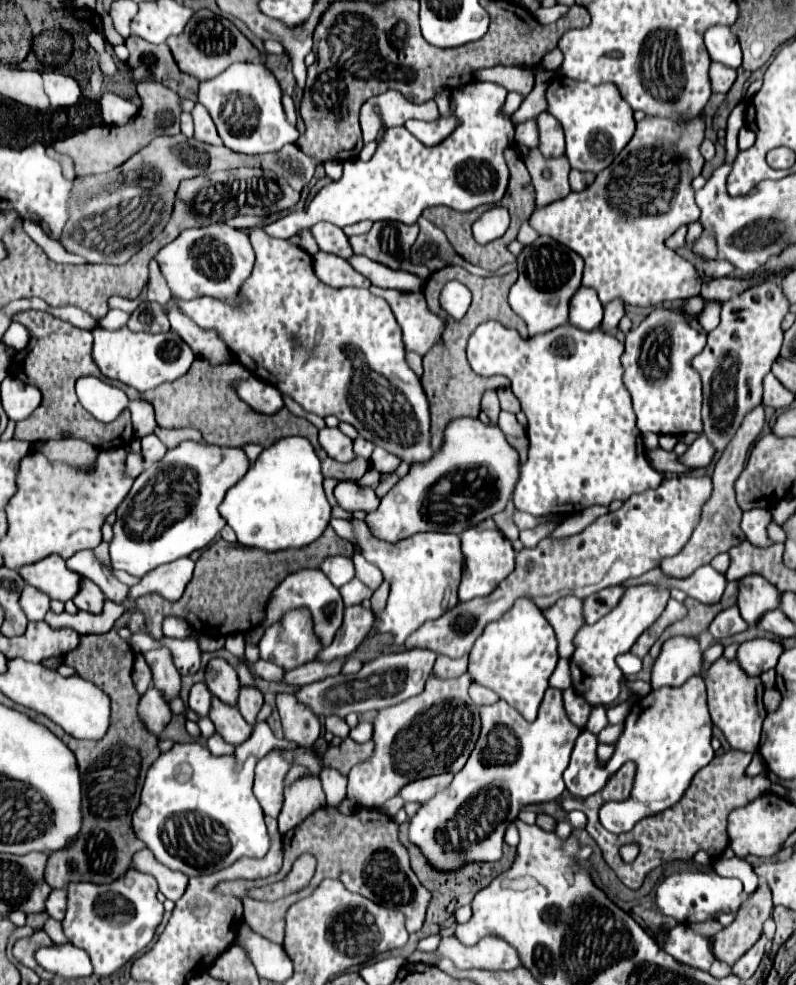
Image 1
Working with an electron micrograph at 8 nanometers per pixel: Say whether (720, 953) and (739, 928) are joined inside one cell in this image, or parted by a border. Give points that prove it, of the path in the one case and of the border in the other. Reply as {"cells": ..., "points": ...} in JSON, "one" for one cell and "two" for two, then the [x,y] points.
{"cells":"one","points":[[726,943]]}

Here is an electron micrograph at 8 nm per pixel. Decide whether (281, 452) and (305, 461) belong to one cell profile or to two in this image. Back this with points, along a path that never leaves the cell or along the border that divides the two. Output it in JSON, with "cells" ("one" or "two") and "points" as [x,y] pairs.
{"cells":"one","points":[[293,458]]}

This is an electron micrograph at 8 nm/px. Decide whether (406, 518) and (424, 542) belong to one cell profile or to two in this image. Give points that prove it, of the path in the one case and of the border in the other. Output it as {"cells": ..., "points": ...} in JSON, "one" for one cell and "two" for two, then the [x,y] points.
{"cells":"two","points":[[365,520],[371,527],[373,534],[376,534],[376,537],[390,543],[397,543],[421,532],[437,531],[447,534],[459,534]]}

